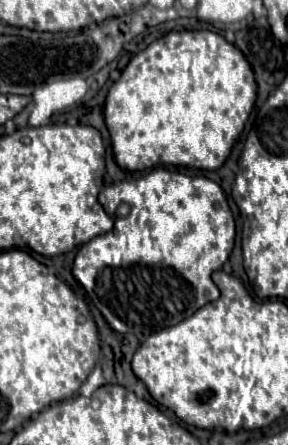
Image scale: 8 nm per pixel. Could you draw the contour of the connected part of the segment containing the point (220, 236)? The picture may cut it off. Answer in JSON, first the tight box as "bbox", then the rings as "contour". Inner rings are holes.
{"bbox":[72,167,236,339],"contour":[[[158,167],[144,177],[108,185],[98,195],[98,201],[104,211],[114,217],[114,229],[94,237],[78,249],[72,275],[112,331],[134,333],[138,339],[146,339],[156,331],[178,325],[200,307],[220,297],[218,287],[212,281],[212,273],[228,259],[234,247],[236,231],[232,211],[218,183],[206,177],[188,177],[184,173]],[[120,205],[128,207],[126,217],[116,217]]]}

